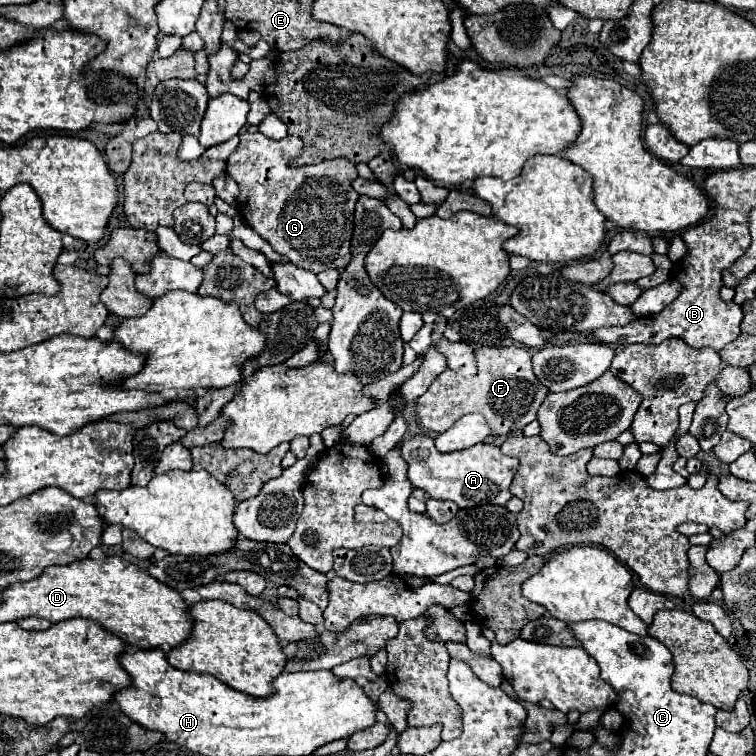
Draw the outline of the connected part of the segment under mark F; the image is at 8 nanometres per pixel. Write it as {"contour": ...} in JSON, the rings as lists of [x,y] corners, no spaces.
{"contour":[[[485,346],[475,350],[475,354],[479,368],[475,378],[457,378],[457,374],[447,368],[417,400],[415,414],[419,424],[433,432],[445,432],[465,414],[479,412],[487,418],[489,426],[493,426],[493,436],[521,432],[529,422],[537,420],[537,410],[549,394],[533,372],[531,354],[523,346]]]}

